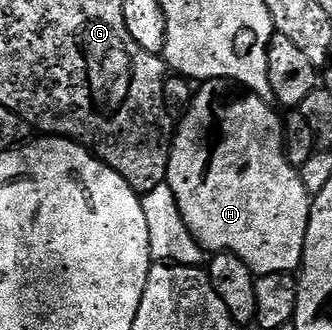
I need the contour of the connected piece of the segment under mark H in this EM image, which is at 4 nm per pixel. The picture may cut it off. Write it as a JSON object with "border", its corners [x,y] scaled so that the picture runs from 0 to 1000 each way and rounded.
{"border":[[[617,242],[584,270],[575,306],[548,342],[551,367],[539,391],[521,400],[515,476],[503,506],[500,555],[518,570],[521,600],[539,627],[545,661],[575,712],[614,755],[651,764],[714,770],[771,830],[822,830],[825,824],[886,827],[913,794],[913,748],[925,718],[925,679],[937,667],[940,585],[919,576],[913,545],[901,536],[901,509],[864,488],[864,461],[852,452],[852,388],[840,379],[840,352],[819,318],[801,315],[774,285],[693,242]]]}

